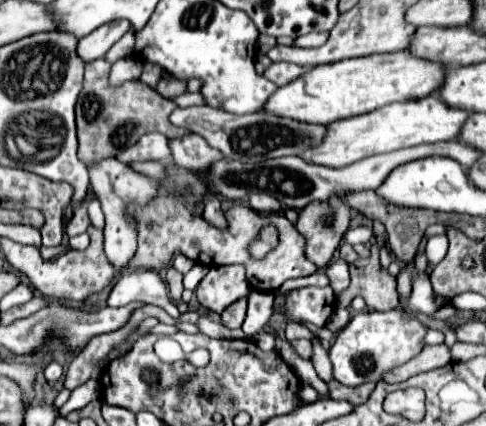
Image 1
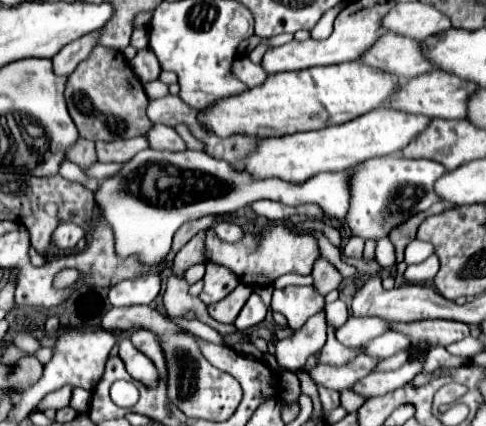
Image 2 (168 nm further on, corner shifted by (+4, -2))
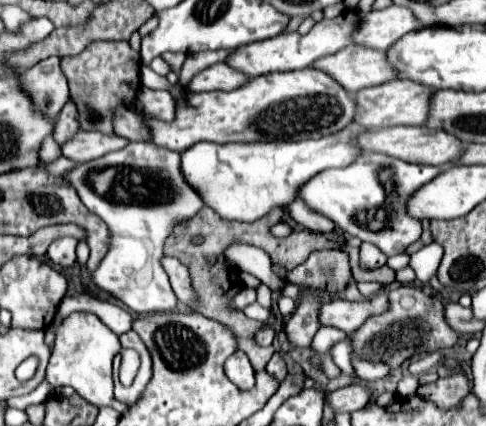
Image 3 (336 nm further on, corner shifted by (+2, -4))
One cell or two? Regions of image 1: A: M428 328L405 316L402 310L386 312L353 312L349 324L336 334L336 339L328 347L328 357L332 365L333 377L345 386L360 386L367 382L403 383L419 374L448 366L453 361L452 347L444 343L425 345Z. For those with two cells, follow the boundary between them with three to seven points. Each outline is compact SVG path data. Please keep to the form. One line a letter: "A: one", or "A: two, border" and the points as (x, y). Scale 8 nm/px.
A: two, border (426, 345), (414, 357), (393, 368), (383, 378), (384, 380)

